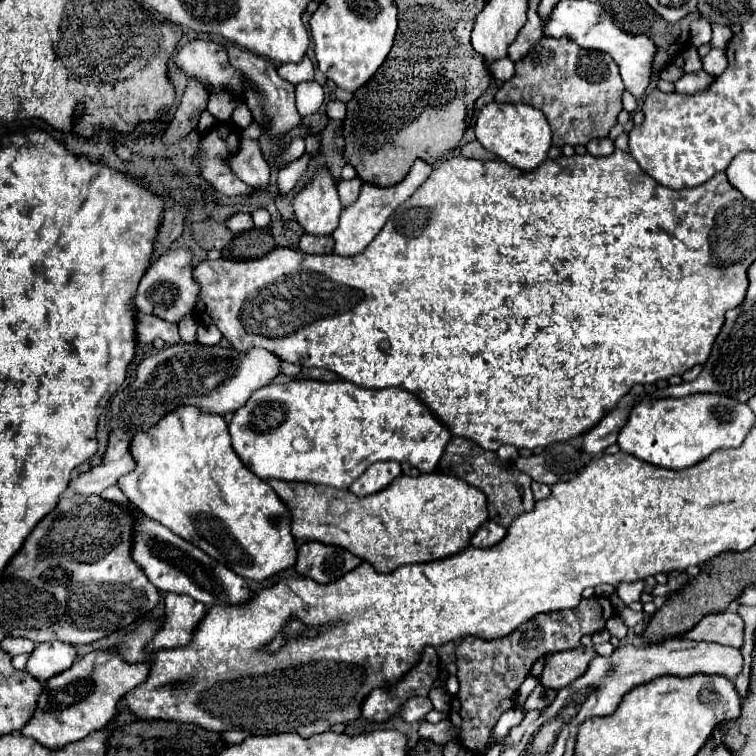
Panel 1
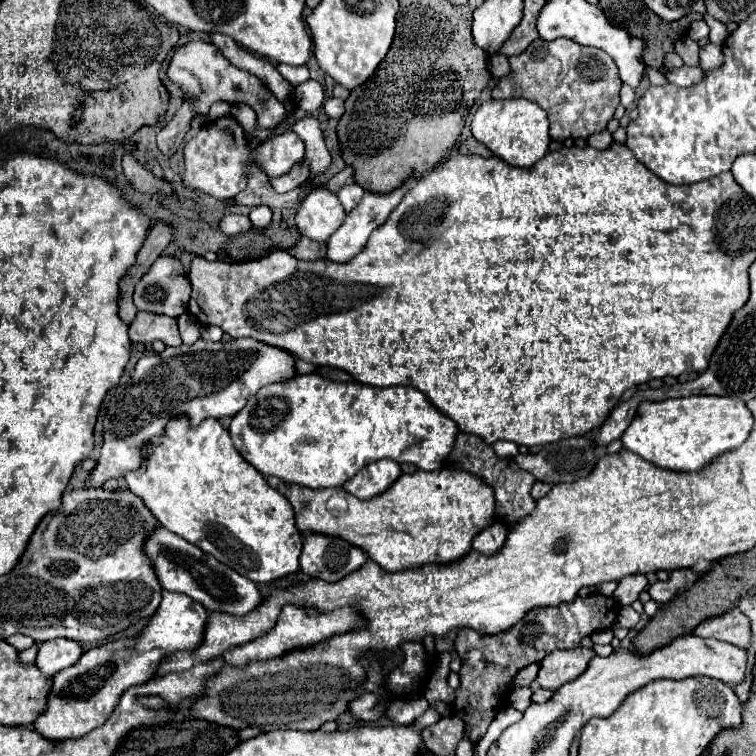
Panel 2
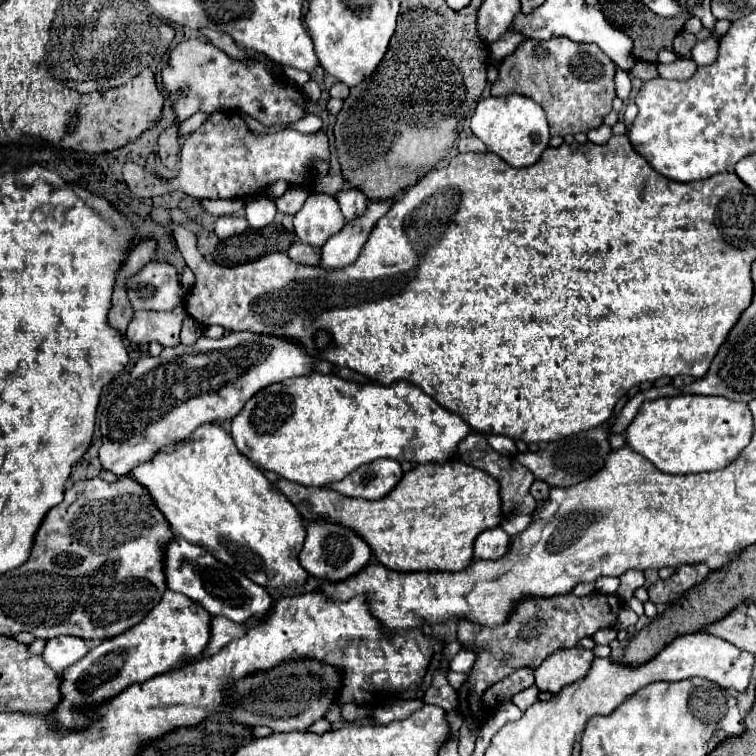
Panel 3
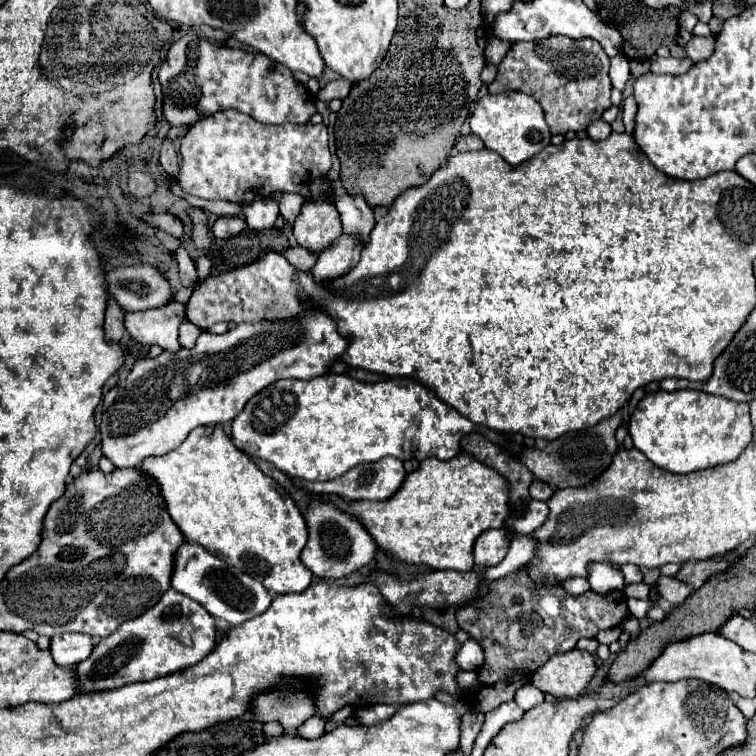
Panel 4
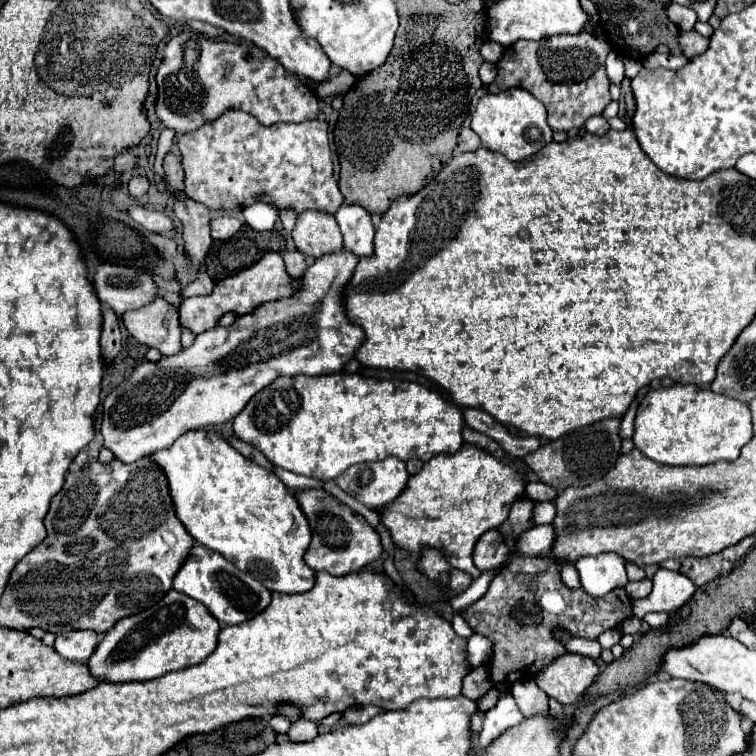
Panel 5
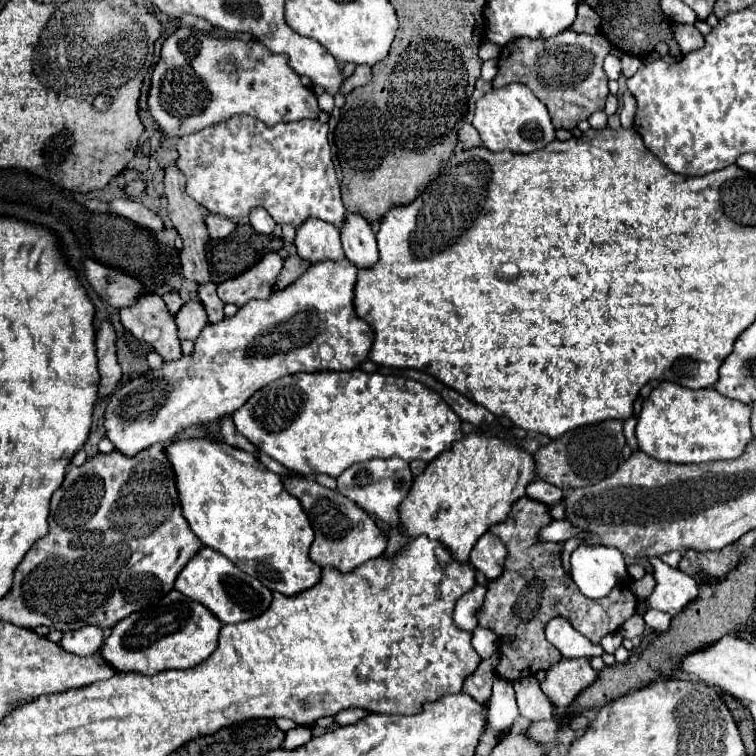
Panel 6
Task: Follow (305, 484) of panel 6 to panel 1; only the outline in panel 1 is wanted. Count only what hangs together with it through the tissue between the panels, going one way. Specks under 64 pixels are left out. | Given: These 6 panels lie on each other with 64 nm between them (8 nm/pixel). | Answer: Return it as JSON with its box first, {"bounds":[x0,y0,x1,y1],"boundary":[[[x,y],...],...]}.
{"bounds":[296,542,362,584],"boundary":[[[304,542],[304,546],[298,550],[296,572],[300,574],[302,568],[302,574],[306,578],[312,578],[320,584],[328,584],[336,578],[342,578],[358,564],[362,564],[362,560],[346,548],[336,548],[320,542]]]}

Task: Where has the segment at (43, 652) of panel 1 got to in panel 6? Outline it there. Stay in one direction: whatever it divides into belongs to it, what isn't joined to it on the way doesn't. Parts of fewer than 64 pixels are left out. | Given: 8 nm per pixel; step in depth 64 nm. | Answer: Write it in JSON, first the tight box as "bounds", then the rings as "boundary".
{"bounds":[62,628,104,656],"boundary":[[[80,628],[80,630],[72,630],[72,632],[64,632],[64,638],[62,638],[62,648],[72,652],[72,654],[78,654],[78,656],[92,656],[96,654],[102,644],[104,644],[104,630],[100,628]]]}

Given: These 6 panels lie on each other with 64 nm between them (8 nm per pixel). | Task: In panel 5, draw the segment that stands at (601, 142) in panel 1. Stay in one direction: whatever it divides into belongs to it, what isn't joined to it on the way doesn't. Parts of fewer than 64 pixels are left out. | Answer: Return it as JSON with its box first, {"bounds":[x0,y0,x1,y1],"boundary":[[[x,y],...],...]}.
{"bounds":[586,116,610,136],"boundary":[[[592,116],[592,118],[586,120],[586,130],[600,136],[600,134],[604,134],[606,130],[610,130],[610,126],[608,126],[608,122],[606,122],[604,116]]]}

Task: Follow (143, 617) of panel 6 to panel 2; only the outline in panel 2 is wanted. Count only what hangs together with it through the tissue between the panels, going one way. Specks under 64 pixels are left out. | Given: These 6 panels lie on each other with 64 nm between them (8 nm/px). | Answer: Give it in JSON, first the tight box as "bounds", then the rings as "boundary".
{"bounds":[34,592,208,740],"boundary":[[[164,592],[158,612],[150,622],[130,638],[110,640],[98,648],[90,648],[70,668],[54,676],[54,686],[48,696],[46,712],[34,722],[34,728],[50,740],[66,740],[88,734],[108,720],[120,696],[130,688],[148,682],[156,676],[158,666],[168,654],[180,650],[196,650],[204,638],[208,610],[192,598],[176,592]]]}

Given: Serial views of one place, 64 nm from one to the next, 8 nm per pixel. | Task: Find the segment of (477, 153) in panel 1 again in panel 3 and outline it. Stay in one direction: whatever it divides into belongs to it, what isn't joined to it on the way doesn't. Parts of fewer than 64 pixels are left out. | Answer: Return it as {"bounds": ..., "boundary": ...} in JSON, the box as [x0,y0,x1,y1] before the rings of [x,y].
{"bounds":[458,136,488,152],"boundary":[[[468,136],[468,138],[458,140],[458,150],[460,152],[486,152],[488,148],[476,136]]]}

